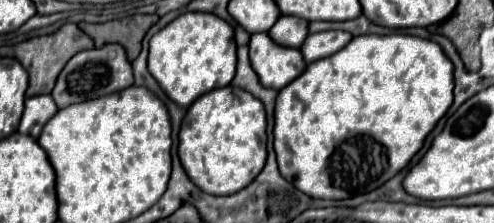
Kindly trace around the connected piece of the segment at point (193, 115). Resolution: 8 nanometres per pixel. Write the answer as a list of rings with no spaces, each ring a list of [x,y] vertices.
[[[235,87],[215,89],[199,97],[189,109],[179,131],[179,159],[189,179],[205,193],[231,195],[247,187],[263,169],[267,159],[263,103],[251,93]]]

